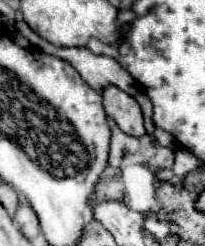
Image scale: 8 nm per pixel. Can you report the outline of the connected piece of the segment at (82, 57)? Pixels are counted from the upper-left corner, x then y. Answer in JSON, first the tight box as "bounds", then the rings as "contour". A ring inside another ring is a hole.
{"bounds":[16,19,138,95],"contour":[[[22,19],[16,21],[16,27],[32,43],[34,49],[70,63],[78,71],[78,75],[96,91],[102,91],[106,85],[116,85],[122,91],[126,91],[128,95],[138,93],[136,81],[130,77],[128,71],[124,71],[118,65],[116,59],[106,57],[106,55],[94,55],[86,47],[56,47],[56,45],[48,43],[46,39],[38,37]]]}

